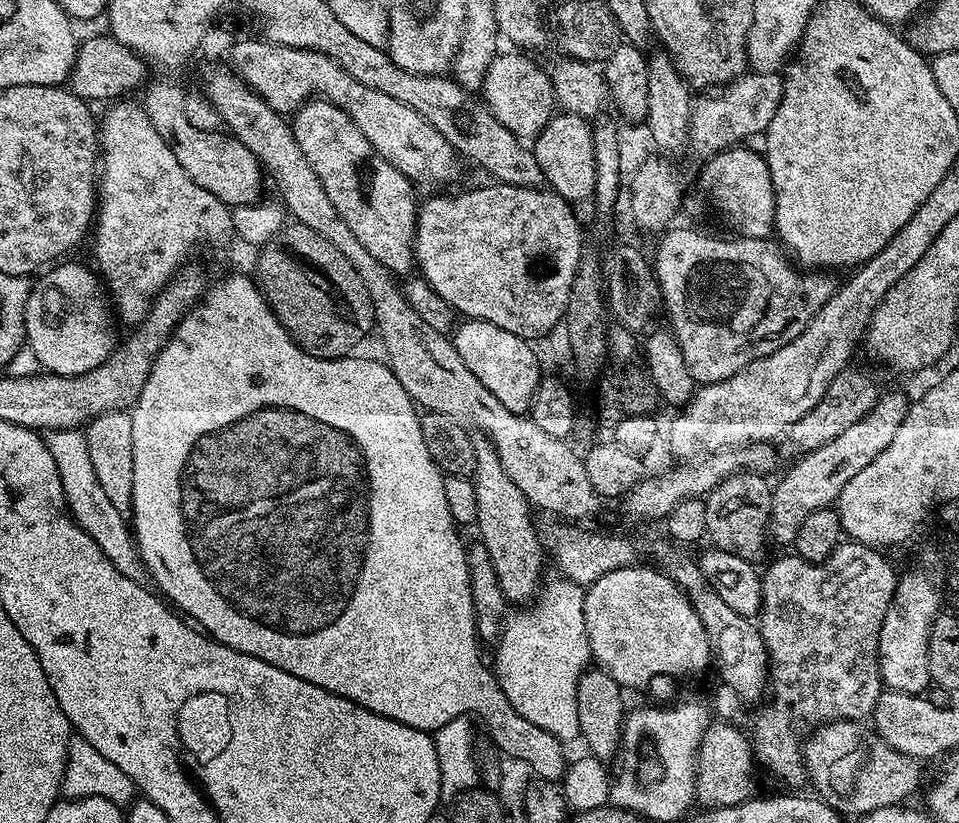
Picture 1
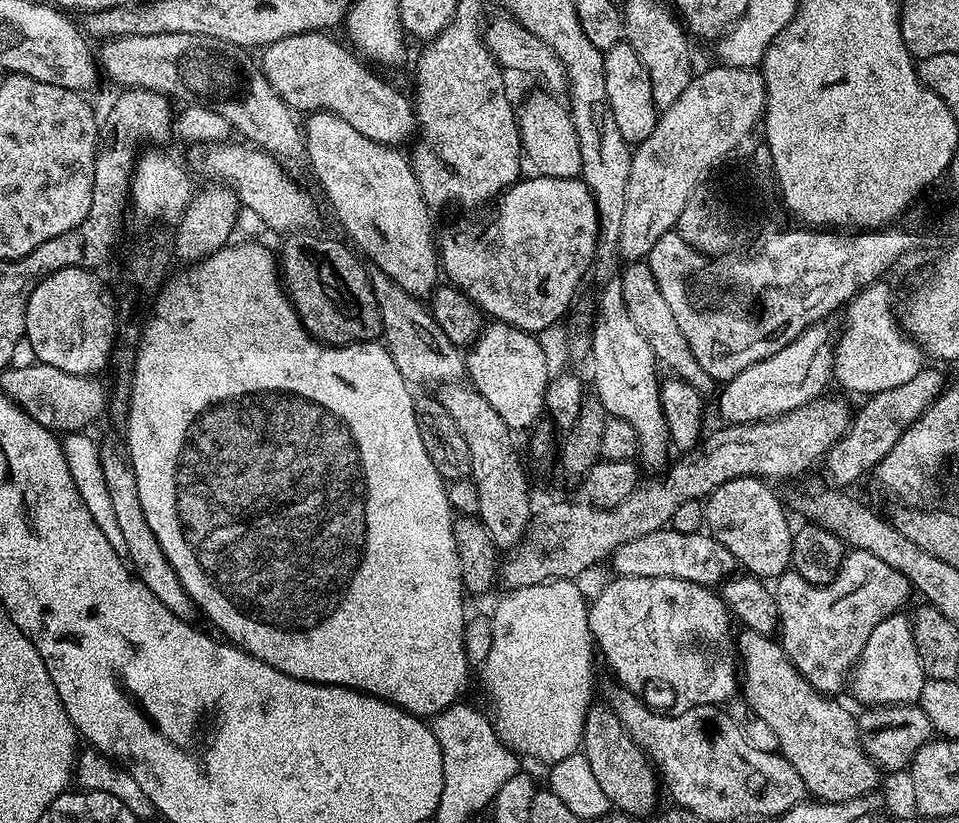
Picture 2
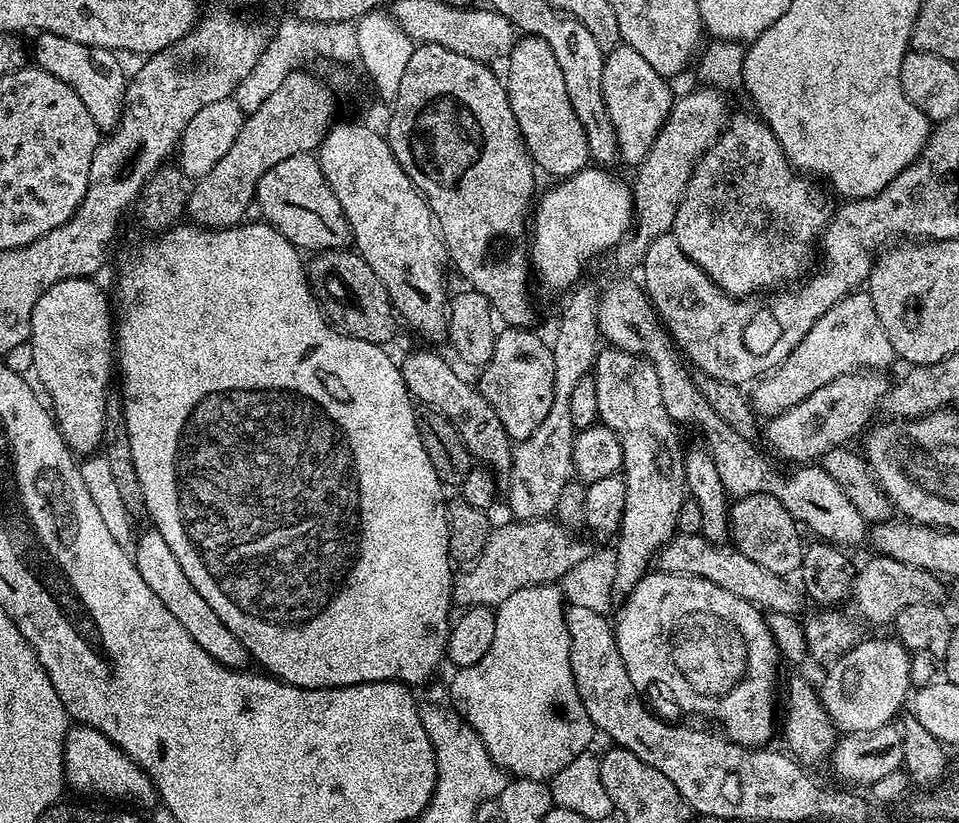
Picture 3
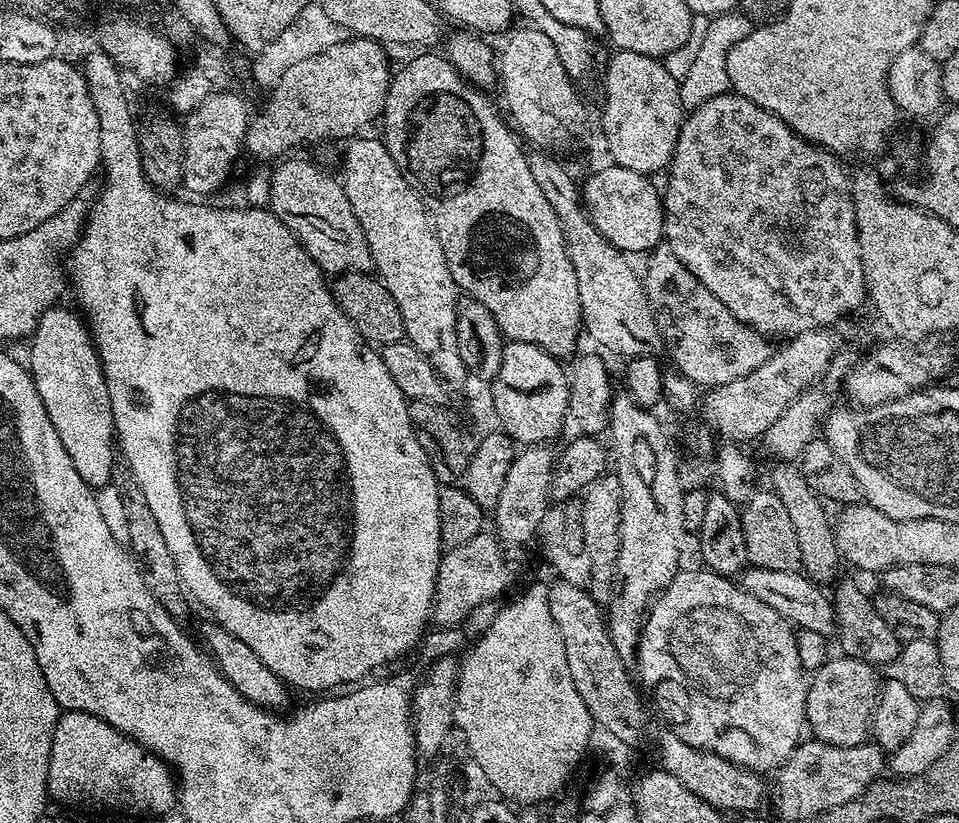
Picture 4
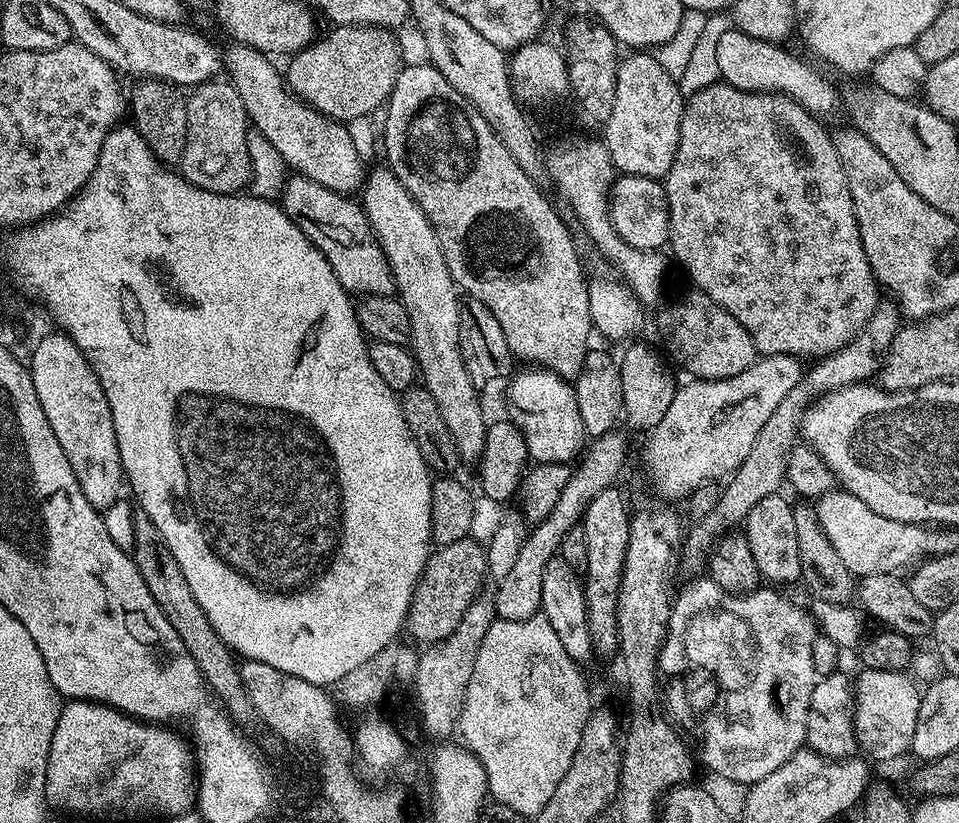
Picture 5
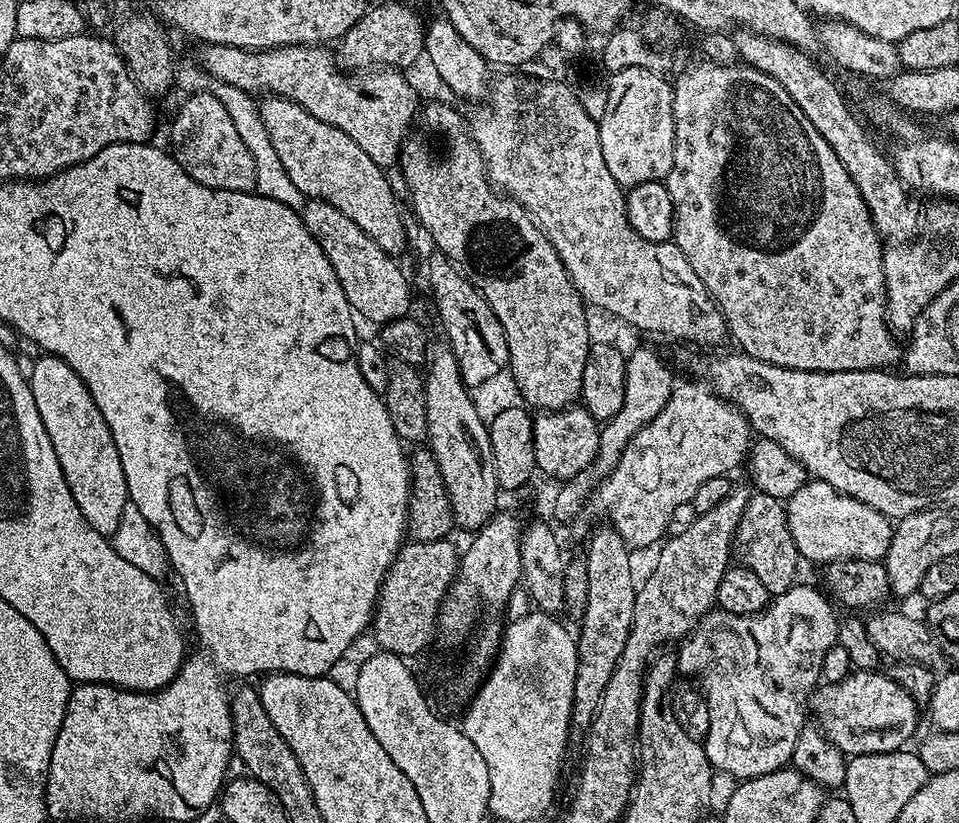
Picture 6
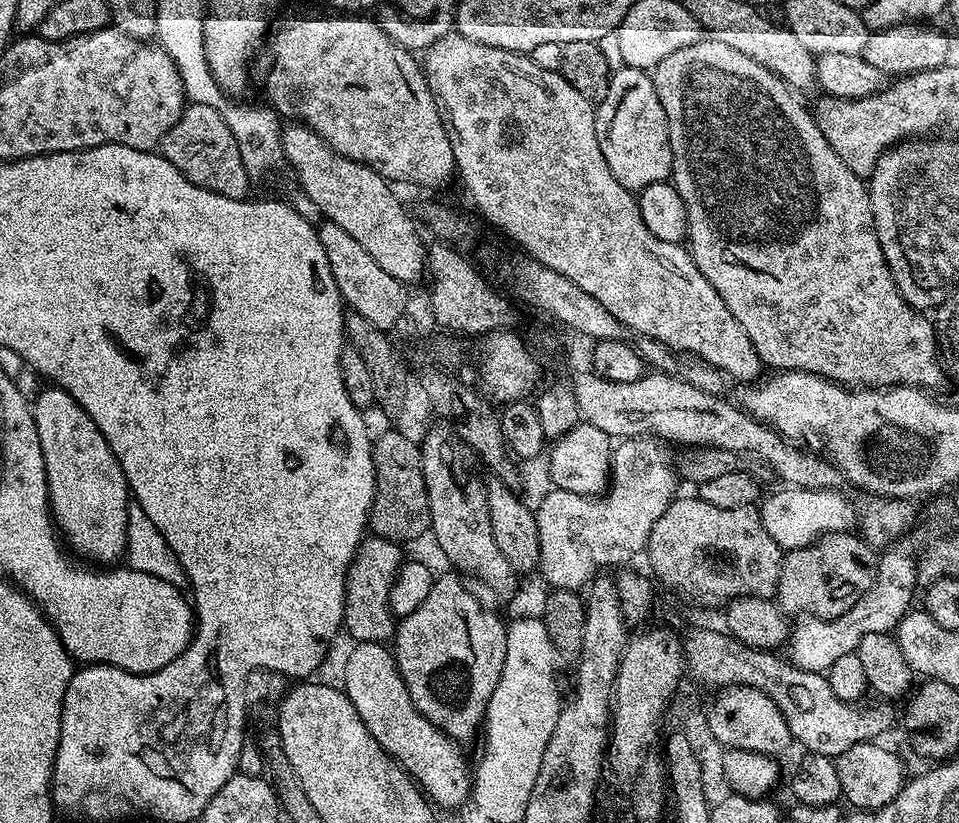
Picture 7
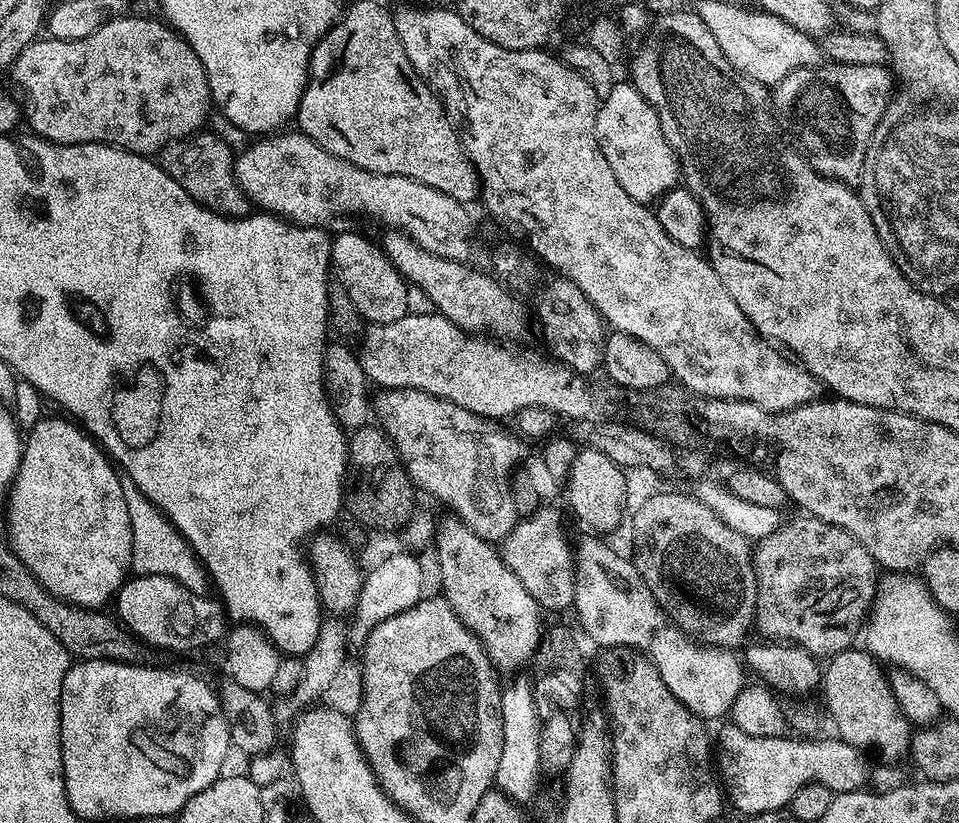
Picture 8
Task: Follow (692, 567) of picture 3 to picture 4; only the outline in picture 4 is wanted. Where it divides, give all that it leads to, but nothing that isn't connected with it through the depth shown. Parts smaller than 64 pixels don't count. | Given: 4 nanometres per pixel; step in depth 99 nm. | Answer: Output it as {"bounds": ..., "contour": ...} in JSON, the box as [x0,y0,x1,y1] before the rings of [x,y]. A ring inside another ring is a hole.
{"bounds":[738,566,837,637],"contour":[[[749,566],[740,573],[738,584],[746,590],[746,594],[758,598],[758,602],[766,602],[770,610],[777,612],[797,629],[814,630],[814,634],[827,637],[831,637],[837,631],[836,612],[829,593],[824,593],[825,589],[819,583],[813,583],[803,571],[766,570]]]}

